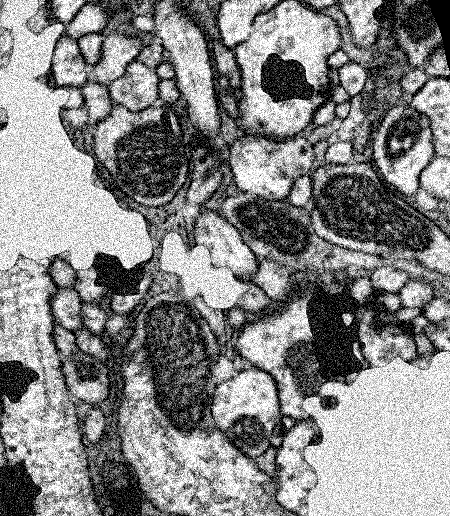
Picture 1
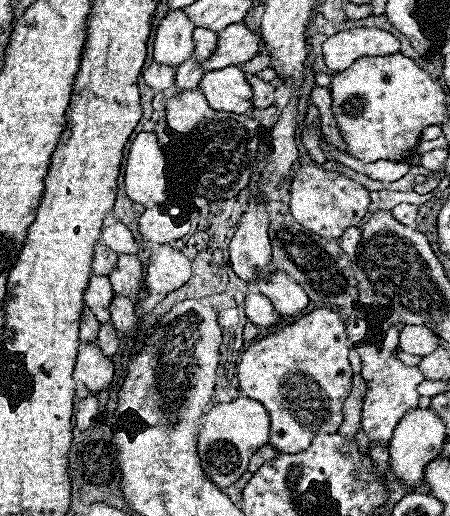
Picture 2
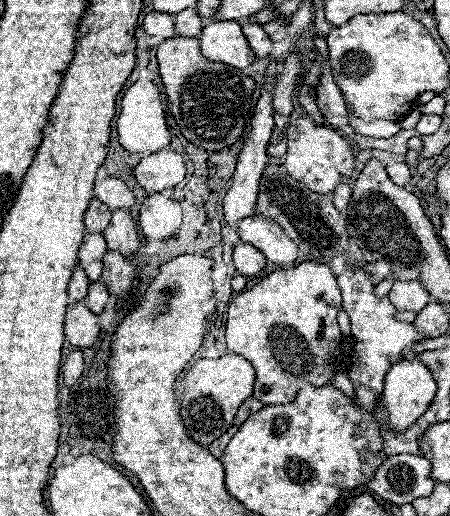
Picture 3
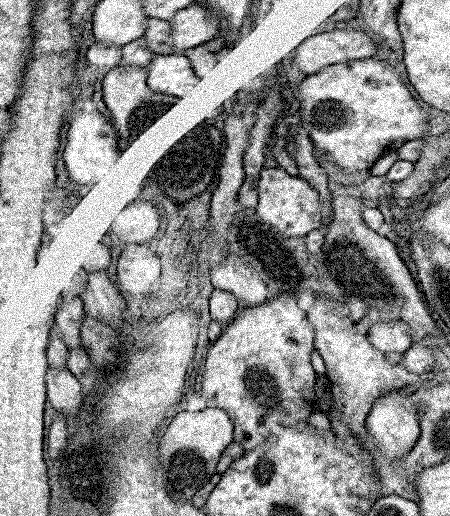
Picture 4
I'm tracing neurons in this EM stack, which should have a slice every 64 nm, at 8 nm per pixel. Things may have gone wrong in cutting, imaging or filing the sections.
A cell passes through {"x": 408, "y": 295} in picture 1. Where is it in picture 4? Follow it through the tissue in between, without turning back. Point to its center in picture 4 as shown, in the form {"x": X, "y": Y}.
{"x": 420, "y": 359}

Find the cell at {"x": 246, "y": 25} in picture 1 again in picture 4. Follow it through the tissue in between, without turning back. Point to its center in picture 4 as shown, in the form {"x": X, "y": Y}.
{"x": 336, "y": 46}

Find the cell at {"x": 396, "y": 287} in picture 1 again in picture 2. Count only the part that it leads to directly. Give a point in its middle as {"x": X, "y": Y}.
{"x": 418, "y": 340}

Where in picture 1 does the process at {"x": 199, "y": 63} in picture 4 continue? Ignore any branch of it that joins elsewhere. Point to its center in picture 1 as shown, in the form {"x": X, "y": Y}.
{"x": 168, "y": 89}

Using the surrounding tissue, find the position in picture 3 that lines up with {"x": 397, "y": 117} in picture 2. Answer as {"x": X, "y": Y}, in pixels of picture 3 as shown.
{"x": 392, "y": 77}

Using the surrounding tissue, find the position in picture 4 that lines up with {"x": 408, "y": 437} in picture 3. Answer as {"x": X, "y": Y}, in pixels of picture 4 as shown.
{"x": 393, "y": 480}

